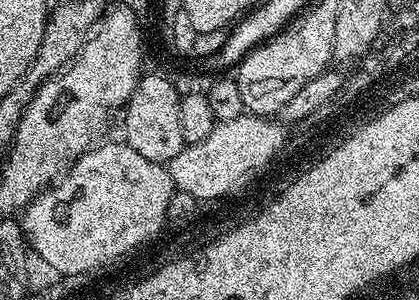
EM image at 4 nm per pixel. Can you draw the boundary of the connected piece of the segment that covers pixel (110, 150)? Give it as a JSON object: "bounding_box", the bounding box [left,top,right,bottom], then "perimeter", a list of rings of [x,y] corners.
{"bounding_box":[22,140,174,276],"perimeter":[[[123,140],[102,145],[85,151],[63,177],[42,190],[22,211],[22,229],[31,253],[60,276],[92,273],[123,259],[127,250],[142,245],[151,234],[166,226],[168,205],[174,193],[167,169],[161,163],[146,160],[146,156],[138,156]]]}

